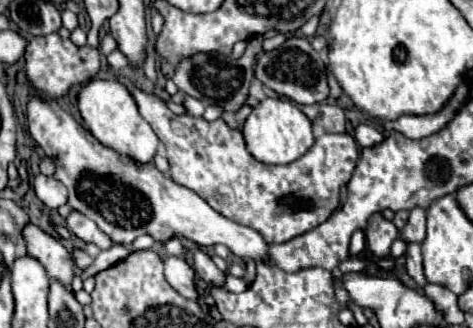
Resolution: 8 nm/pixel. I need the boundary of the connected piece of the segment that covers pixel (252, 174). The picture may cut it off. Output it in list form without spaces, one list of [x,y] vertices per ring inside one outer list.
[[[116,75],[114,81],[122,83],[130,91],[130,95],[134,97],[134,101],[138,105],[140,115],[150,123],[150,127],[154,129],[158,139],[164,143],[166,159],[172,167],[172,179],[178,185],[188,187],[190,191],[200,195],[220,215],[240,223],[240,225],[256,229],[258,233],[262,233],[262,237],[268,243],[284,243],[284,241],[290,241],[292,237],[298,237],[298,235],[314,229],[316,225],[326,221],[330,217],[330,213],[338,207],[340,187],[350,181],[352,171],[354,171],[356,161],[358,161],[358,143],[354,141],[352,135],[348,135],[348,133],[342,133],[342,135],[324,133],[324,135],[318,137],[314,147],[304,157],[296,159],[294,163],[266,165],[266,163],[256,161],[246,151],[242,133],[230,129],[224,119],[206,121],[206,119],[198,119],[198,117],[192,117],[192,115],[174,115],[158,95],[138,89],[128,77]]]

